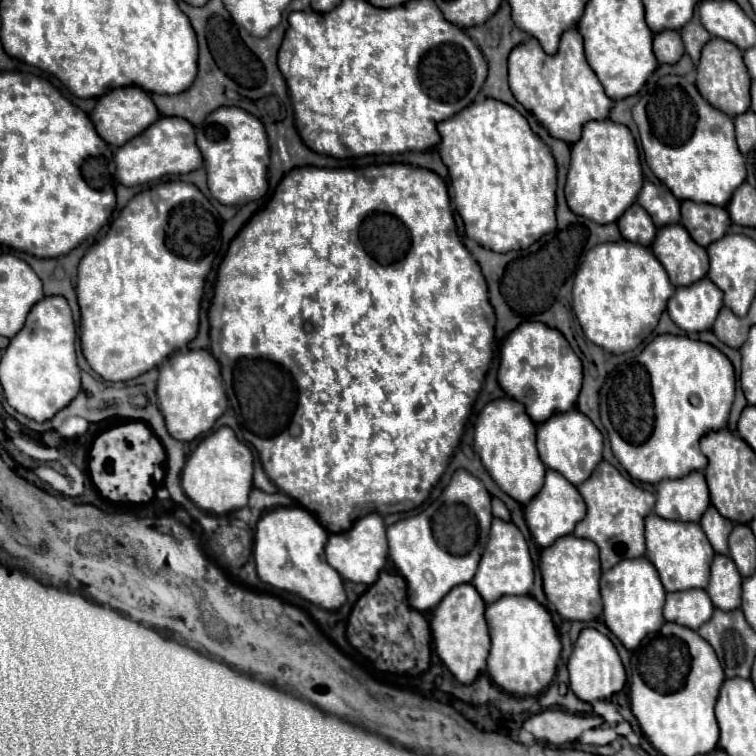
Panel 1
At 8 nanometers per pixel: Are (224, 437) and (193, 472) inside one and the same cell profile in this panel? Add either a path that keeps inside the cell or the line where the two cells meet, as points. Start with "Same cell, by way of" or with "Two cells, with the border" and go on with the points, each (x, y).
Same cell, by way of (193, 470)

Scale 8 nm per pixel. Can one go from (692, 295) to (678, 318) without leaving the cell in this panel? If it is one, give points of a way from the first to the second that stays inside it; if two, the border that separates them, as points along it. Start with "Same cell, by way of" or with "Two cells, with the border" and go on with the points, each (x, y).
Same cell, by way of (684, 316)

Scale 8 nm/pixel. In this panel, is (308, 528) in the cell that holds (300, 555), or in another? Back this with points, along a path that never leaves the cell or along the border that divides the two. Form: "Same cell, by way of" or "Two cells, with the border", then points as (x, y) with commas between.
Same cell, by way of (303, 542)

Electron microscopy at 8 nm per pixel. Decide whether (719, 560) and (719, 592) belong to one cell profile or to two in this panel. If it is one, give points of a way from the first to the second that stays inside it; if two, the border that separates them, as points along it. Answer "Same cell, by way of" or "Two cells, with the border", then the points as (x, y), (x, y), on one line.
Same cell, by way of (714, 576)

